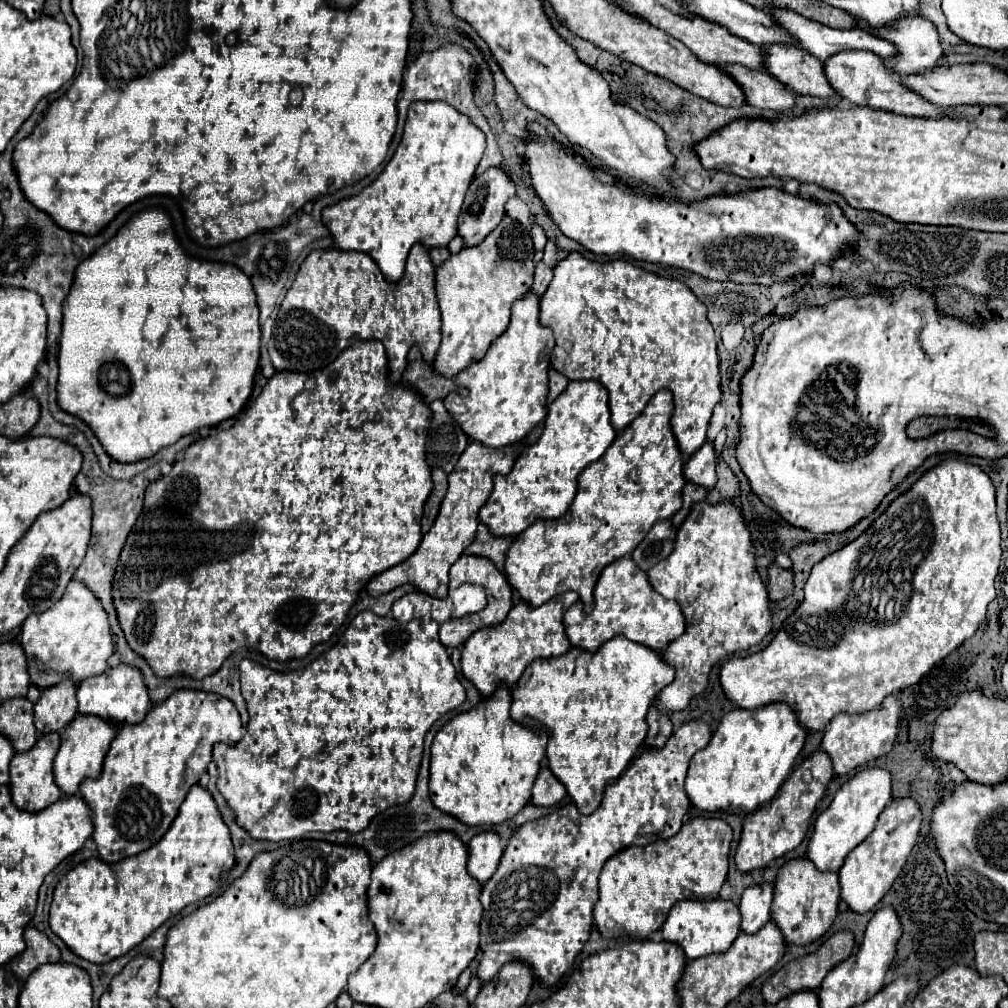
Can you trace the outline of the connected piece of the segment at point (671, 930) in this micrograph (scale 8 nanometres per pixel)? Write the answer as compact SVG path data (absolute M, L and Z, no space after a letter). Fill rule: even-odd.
M713 899L713 901L681 901L673 905L665 925L661 927L663 939L677 943L687 959L699 959L711 953L725 953L735 937L739 935L739 909L733 901Z

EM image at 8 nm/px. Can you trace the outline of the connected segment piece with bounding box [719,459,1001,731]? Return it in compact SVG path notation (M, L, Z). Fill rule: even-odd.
M947 459L927 471L905 495L901 495L897 501L891 503L891 507L871 525L867 533L857 537L853 543L843 547L841 551L831 553L823 561L819 561L813 569L811 575L805 583L805 599L803 603L795 609L791 617L787 617L773 637L773 641L759 653L749 655L749 657L737 657L729 659L727 663L721 665L719 671L719 683L729 701L739 705L741 709L759 709L769 703L787 703L795 713L801 723L801 727L809 731L823 731L827 723L837 715L837 713L865 713L871 709L877 709L881 701L897 693L905 687L911 687L917 683L929 669L945 659L951 651L955 651L965 639L969 639L977 627L985 621L987 605L995 599L995 577L1001 561L1001 531L999 531L999 521L995 513L995 487L989 479L987 473L983 473L979 467L969 465L965 461L957 459Z

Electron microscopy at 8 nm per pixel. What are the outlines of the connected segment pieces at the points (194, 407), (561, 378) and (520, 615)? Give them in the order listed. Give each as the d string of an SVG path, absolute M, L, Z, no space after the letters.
M145 209L135 215L123 229L119 229L113 241L107 241L97 253L87 257L77 267L77 277L71 285L69 295L63 301L63 327L59 341L59 383L57 383L57 405L81 421L85 421L93 435L103 445L105 453L119 463L135 463L141 459L153 457L167 445L173 445L185 435L199 431L201 427L215 427L225 419L235 417L243 405L247 403L253 391L253 377L257 373L259 363L259 313L257 313L257 297L253 297L253 287L249 285L249 277L241 273L241 269L233 269L233 265L199 261L185 255L183 247L175 239L171 219L165 211Z
M551 369L549 371L549 395L547 395L547 403L551 403L567 387L567 383L569 383L569 379L565 375L561 375L555 369Z
M561 593L549 599L545 605L537 609L529 609L525 603L517 603L507 619L491 629L475 631L463 645L461 651L461 673L467 681L471 681L479 693L487 699L501 685L513 687L523 675L525 667L535 659L553 659L569 651L569 641L565 641L565 629L561 629L561 617L569 605L579 601L577 593Z

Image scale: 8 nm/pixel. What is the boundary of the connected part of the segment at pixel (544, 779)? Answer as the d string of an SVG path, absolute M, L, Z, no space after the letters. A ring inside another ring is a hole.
M543 767L541 773L537 775L531 803L537 807L551 807L559 803L565 795L567 795L565 785L561 785L561 781L557 781L557 777L553 777L553 773L547 767Z

